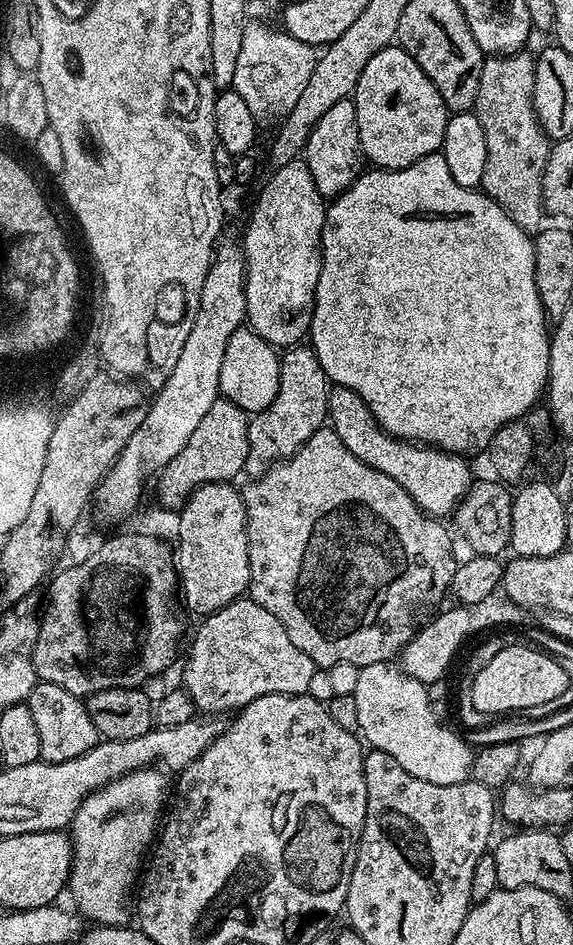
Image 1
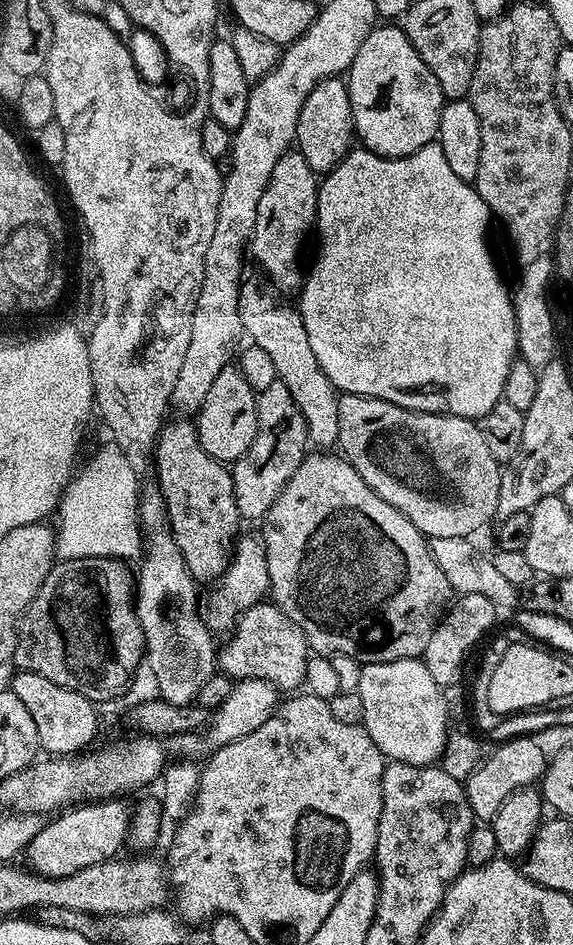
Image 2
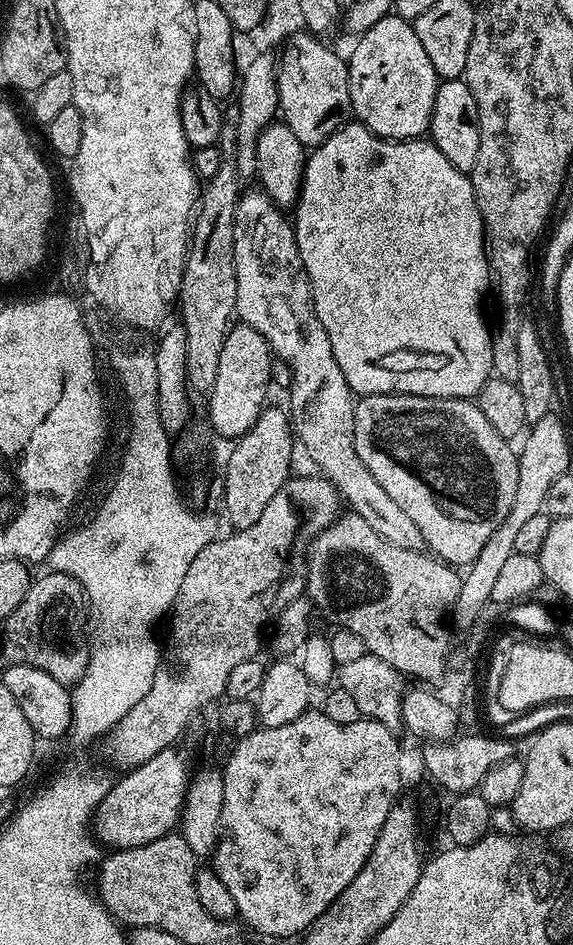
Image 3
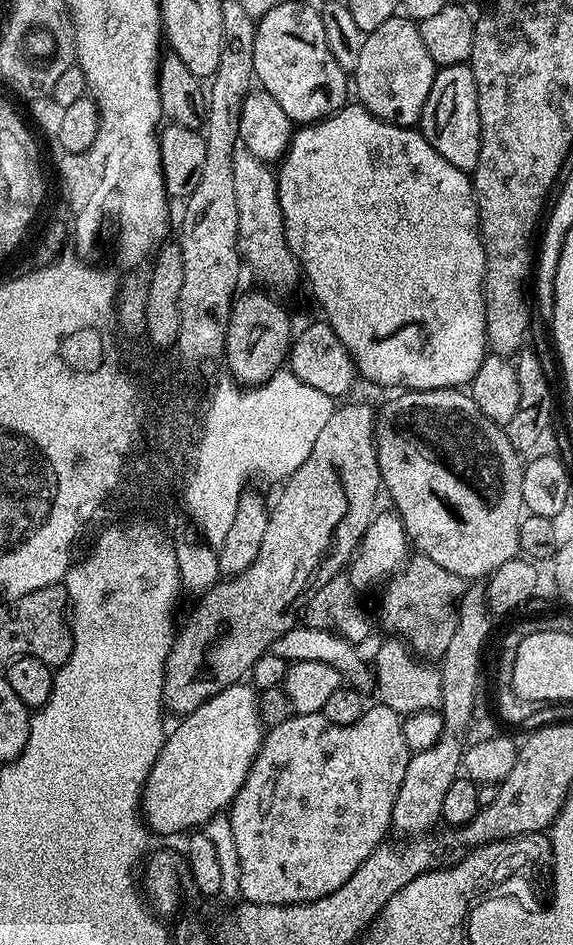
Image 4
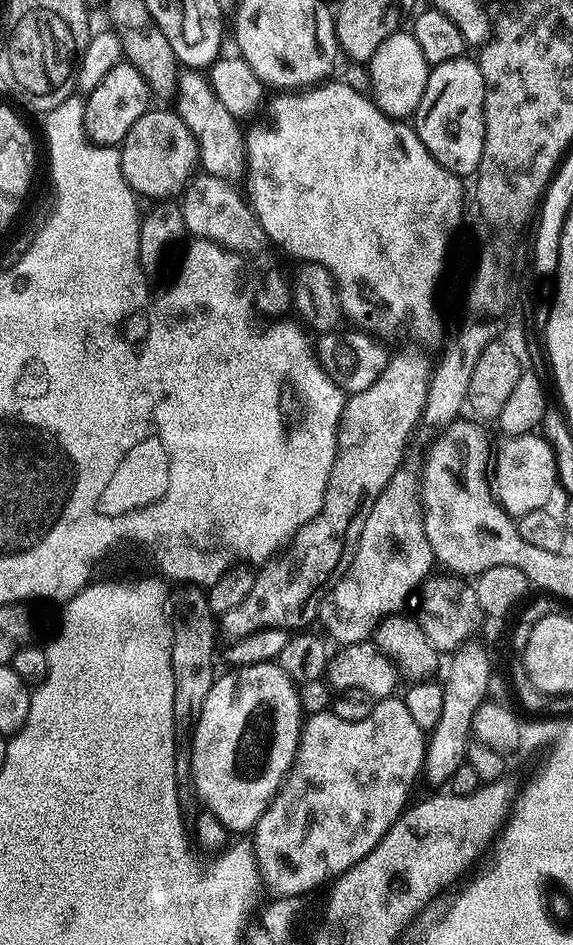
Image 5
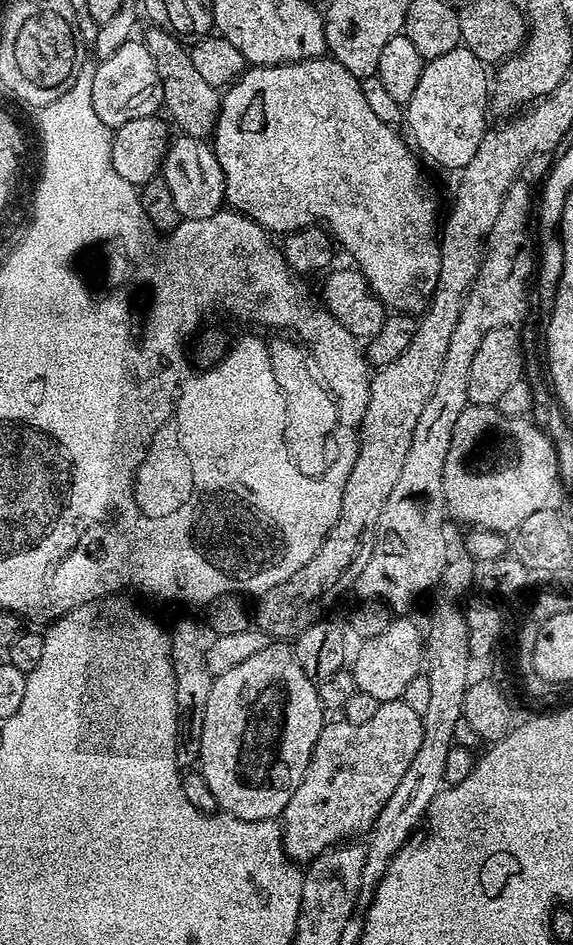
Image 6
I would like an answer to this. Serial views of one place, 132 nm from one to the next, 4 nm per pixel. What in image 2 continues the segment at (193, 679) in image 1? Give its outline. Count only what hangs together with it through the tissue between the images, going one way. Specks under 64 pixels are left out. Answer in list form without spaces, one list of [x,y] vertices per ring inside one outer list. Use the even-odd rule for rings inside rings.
[[[263,600],[250,607],[237,621],[226,646],[218,654],[219,669],[233,680],[250,677],[270,681],[281,691],[295,691],[305,683],[310,649],[305,634],[276,604]]]

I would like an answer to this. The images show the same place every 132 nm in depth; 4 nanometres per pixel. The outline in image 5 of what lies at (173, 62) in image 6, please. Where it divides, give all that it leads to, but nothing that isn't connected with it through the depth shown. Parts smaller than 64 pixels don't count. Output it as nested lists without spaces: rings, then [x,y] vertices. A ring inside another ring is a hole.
[[[196,70],[181,71],[174,97],[175,111],[196,136],[200,151],[199,167],[209,176],[217,176],[229,182],[243,181],[248,166],[248,149],[242,128],[240,132],[241,121],[232,116],[230,110],[226,110],[226,106],[222,106],[218,94],[214,94],[211,83],[200,76],[203,75]]]

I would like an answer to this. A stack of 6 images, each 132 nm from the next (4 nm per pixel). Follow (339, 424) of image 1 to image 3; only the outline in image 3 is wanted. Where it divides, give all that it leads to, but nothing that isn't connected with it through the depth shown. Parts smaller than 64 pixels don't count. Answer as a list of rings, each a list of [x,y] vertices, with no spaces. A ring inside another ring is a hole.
[[[395,394],[360,396],[355,401],[352,418],[354,450],[358,454],[358,458],[362,458],[362,466],[366,466],[366,470],[370,470],[370,474],[374,476],[378,486],[382,486],[382,490],[386,490],[386,494],[390,494],[390,498],[394,498],[394,502],[398,502],[398,506],[402,506],[402,510],[406,510],[407,516],[414,521],[414,526],[418,526],[425,545],[429,549],[432,547],[431,551],[441,561],[447,562],[449,560],[450,563],[461,564],[461,566],[471,564],[482,550],[482,546],[486,546],[490,534],[494,534],[494,530],[498,530],[502,518],[506,518],[506,514],[510,512],[510,506],[514,506],[514,490],[518,488],[517,449],[515,447],[512,449],[513,445],[509,441],[503,440],[498,434],[498,430],[494,430],[494,426],[490,426],[490,422],[486,422],[486,417],[483,416],[479,403],[473,402],[471,399],[446,398],[443,400],[429,396],[397,396]]]

